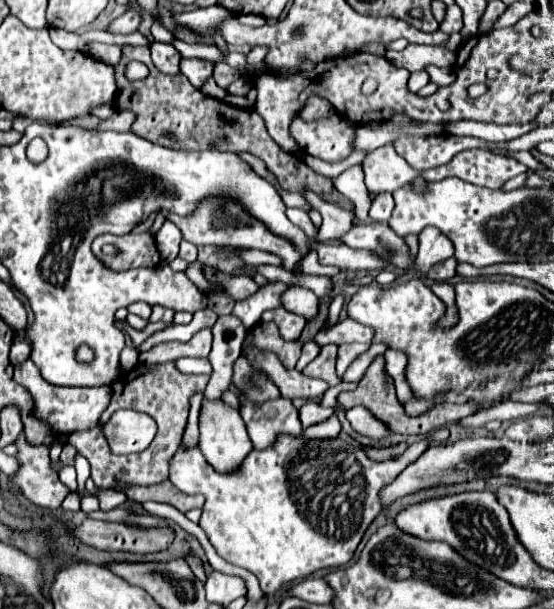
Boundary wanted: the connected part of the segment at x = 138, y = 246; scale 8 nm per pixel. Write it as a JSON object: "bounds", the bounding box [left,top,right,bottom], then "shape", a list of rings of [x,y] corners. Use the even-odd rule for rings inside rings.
{"bounds":[92,232,160,272],"shape":[[[146,232],[144,234],[124,234],[124,236],[102,234],[92,242],[92,252],[106,268],[114,272],[130,270],[136,266],[158,266],[160,264],[160,254],[156,250],[154,236]],[[104,244],[114,244],[116,248],[120,248],[120,254],[116,256],[102,254]]]}

